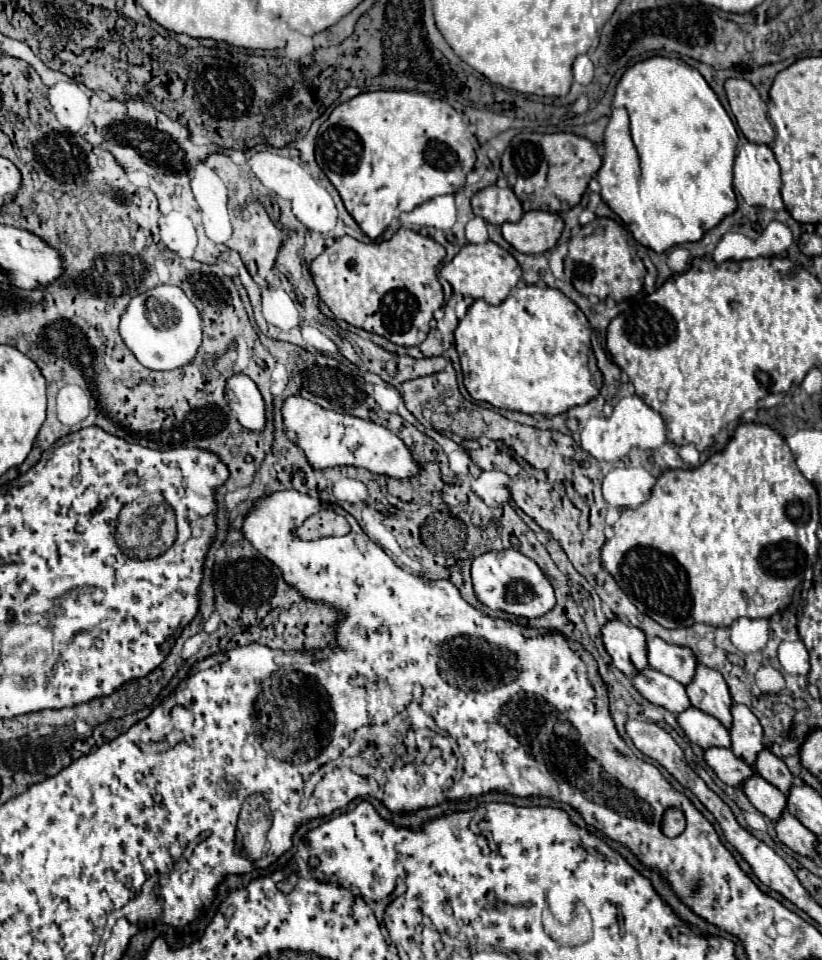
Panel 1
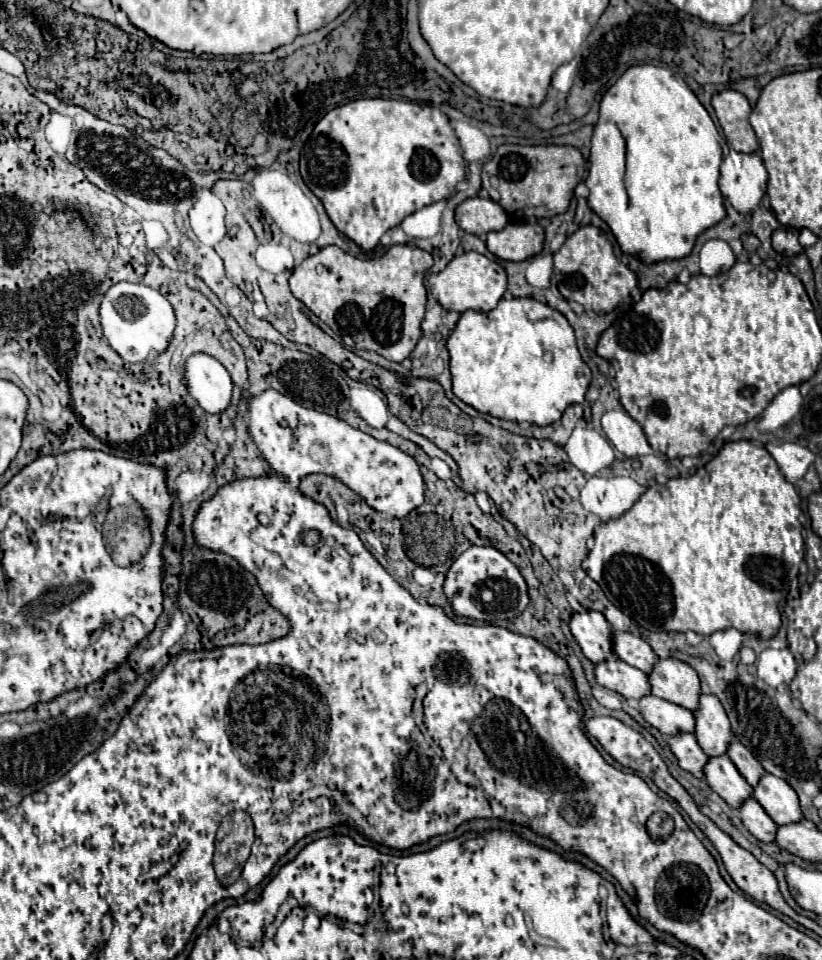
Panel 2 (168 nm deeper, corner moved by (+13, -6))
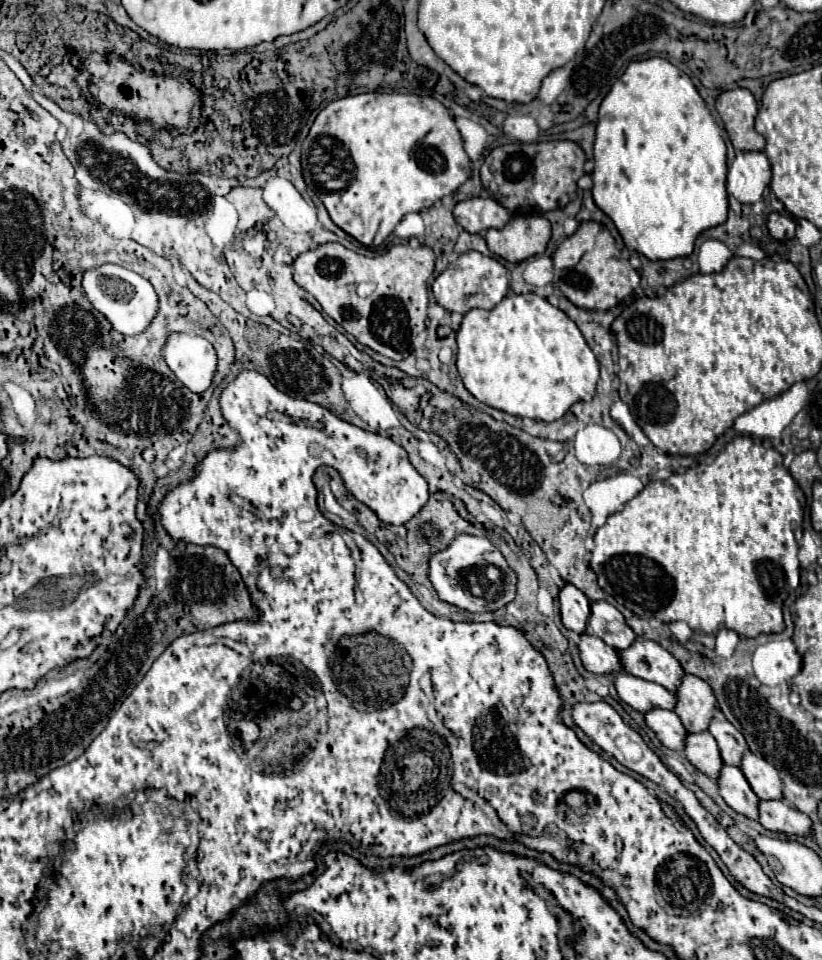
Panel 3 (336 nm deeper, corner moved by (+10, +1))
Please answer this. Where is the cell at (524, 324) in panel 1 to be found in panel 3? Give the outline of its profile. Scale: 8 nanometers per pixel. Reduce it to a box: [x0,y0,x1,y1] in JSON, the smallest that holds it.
[457,294,599,420]

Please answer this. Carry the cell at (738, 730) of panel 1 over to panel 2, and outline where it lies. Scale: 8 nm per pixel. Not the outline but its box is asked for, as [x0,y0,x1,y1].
[694,695,734,757]

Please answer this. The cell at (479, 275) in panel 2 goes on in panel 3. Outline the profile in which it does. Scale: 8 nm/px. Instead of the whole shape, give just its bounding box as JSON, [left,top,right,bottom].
[431,250,509,314]

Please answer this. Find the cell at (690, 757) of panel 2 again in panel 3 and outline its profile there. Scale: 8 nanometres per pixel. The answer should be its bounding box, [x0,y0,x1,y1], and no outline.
[643,708,687,750]

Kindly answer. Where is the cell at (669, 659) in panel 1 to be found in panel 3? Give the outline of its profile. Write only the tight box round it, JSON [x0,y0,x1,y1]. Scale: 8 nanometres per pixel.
[587,602,635,650]

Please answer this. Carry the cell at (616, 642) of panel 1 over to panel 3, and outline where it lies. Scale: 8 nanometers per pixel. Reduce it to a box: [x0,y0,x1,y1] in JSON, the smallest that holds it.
[559,582,591,634]

